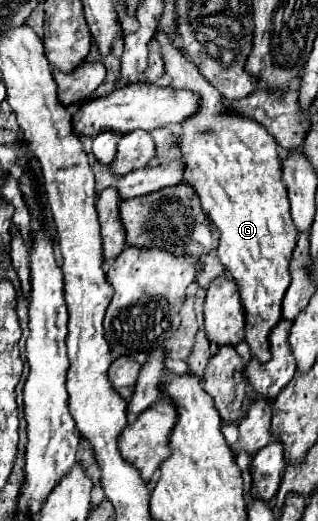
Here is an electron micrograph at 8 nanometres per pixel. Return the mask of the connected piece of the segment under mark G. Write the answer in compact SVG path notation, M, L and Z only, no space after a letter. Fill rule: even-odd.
M157 33L155 37L157 37L161 51L163 51L165 73L171 75L171 79L173 79L171 87L173 89L177 89L177 87L189 89L189 91L199 93L199 97L201 97L199 113L189 117L189 121L181 123L183 137L179 141L179 151L181 151L181 159L187 165L187 169L185 169L187 183L197 191L203 211L207 213L209 221L221 233L217 253L219 253L221 263L227 267L227 271L237 281L239 291L241 291L241 301L243 301L243 307L247 313L245 341L251 347L251 355L259 363L267 363L271 359L269 333L281 319L281 301L283 301L283 295L291 283L289 259L291 259L291 253L295 249L297 235L299 235L299 231L291 219L291 213L289 213L289 199L285 193L285 185L281 183L281 159L277 155L277 143L267 133L267 129L261 127L259 123L255 123L247 117L235 115L235 113L227 111L225 107L221 107L221 103L225 101L221 97L221 93L217 93L217 89L213 89L213 85L209 85L201 77L199 69L195 69L195 65L171 43L171 39L167 39L165 33Z

